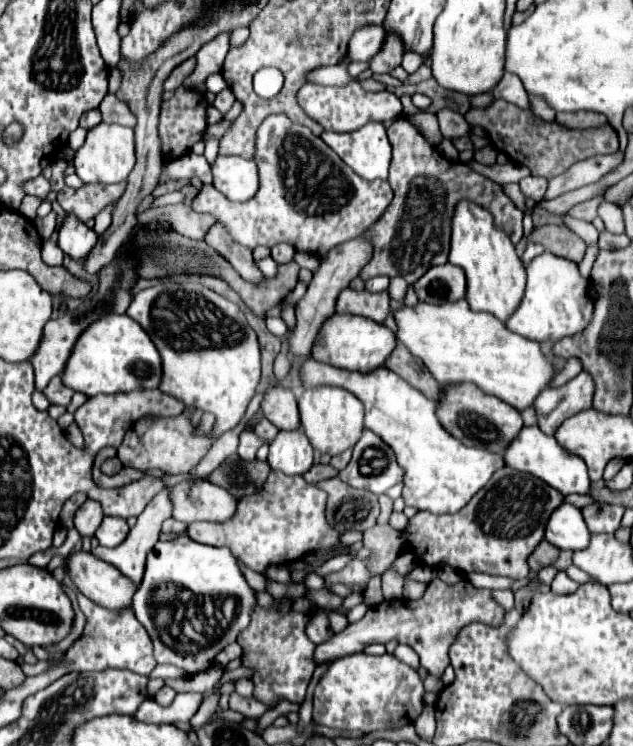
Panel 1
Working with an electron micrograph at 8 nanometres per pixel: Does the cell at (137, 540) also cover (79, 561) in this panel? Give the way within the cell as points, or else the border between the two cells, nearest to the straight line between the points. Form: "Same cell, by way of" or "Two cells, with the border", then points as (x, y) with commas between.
Two cells, with the border (91, 552), (100, 560), (118, 567), (118, 570), (124, 576), (127, 576), (138, 585)

